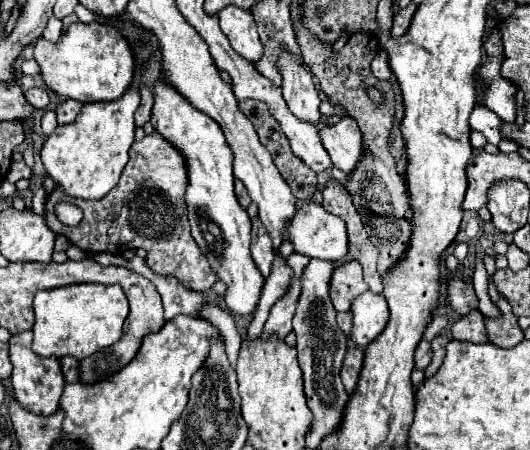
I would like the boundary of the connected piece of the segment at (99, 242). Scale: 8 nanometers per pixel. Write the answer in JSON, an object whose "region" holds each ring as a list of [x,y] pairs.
{"region":[[[154,131],[142,141],[134,141],[134,145],[130,147],[130,163],[122,171],[120,185],[116,185],[110,195],[92,203],[72,199],[84,211],[84,219],[80,221],[80,225],[70,227],[56,217],[56,203],[68,201],[64,199],[62,189],[54,189],[48,195],[46,223],[54,233],[66,235],[70,243],[86,253],[106,251],[120,255],[120,251],[142,247],[148,251],[146,263],[154,273],[172,275],[192,291],[208,291],[218,279],[212,273],[208,259],[192,239],[184,203],[186,187],[188,171],[184,155],[176,147],[172,147],[172,143],[166,143],[166,139],[158,131]]]}

